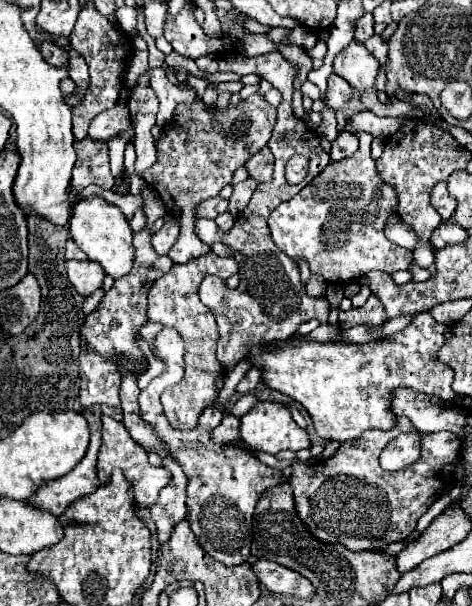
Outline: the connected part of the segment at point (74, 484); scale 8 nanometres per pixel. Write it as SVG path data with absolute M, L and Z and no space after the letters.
M99 406L97 410L93 410L93 408L83 410L83 416L87 418L89 428L91 428L91 442L89 442L89 448L87 448L85 458L83 458L83 460L81 460L81 462L79 462L79 464L77 464L69 474L65 474L65 476L53 480L53 482L43 484L43 486L41 486L41 488L39 488L39 490L29 498L31 504L49 510L49 512L55 514L55 516L61 516L61 512L63 512L63 510L65 510L73 500L77 500L77 498L81 498L81 496L87 496L87 494L91 494L93 490L97 490L97 488L101 486L101 484L99 484L99 478L97 478L97 454L99 454L99 448L101 448L101 416L103 416L103 414L115 418L115 420L121 420L121 418L123 418L121 408Z

